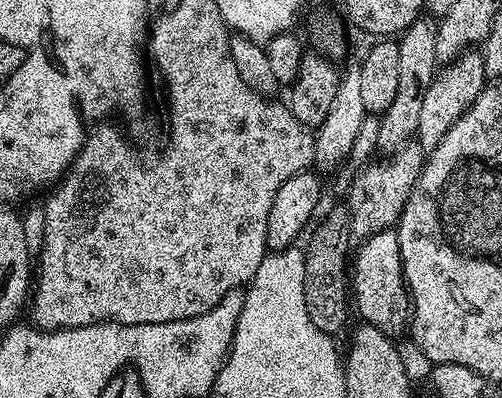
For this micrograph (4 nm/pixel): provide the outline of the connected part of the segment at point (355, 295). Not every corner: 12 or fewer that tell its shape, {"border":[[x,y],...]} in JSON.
{"border":[[393,229],[356,246],[351,301],[398,335],[411,317]]}

